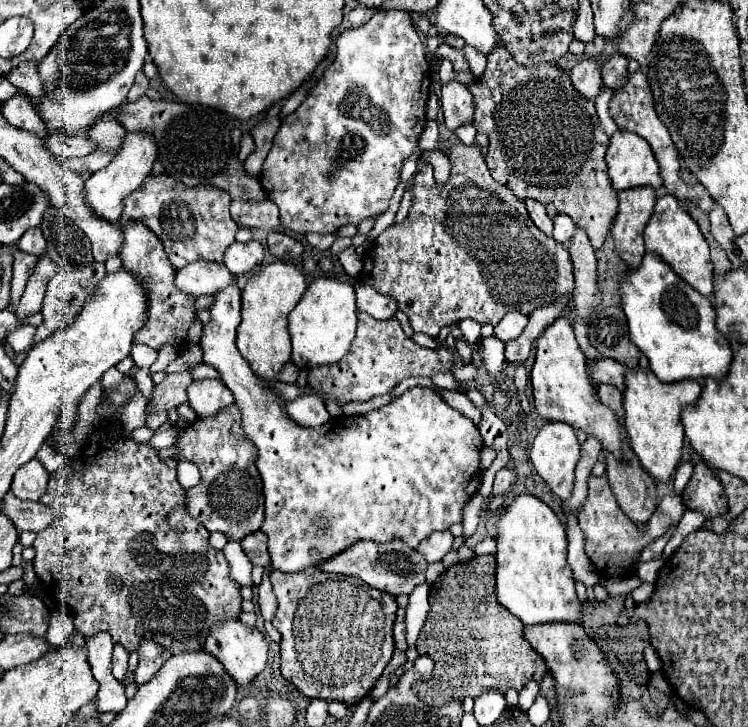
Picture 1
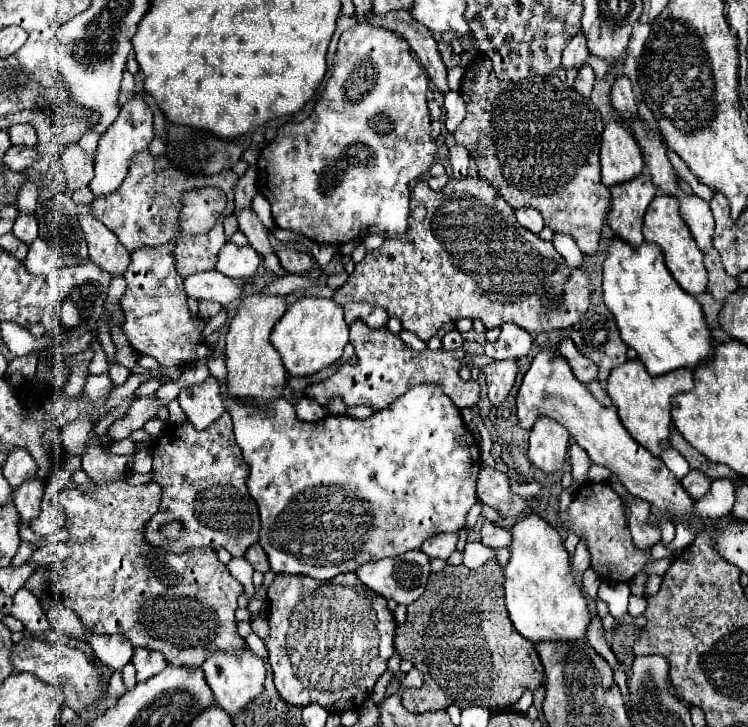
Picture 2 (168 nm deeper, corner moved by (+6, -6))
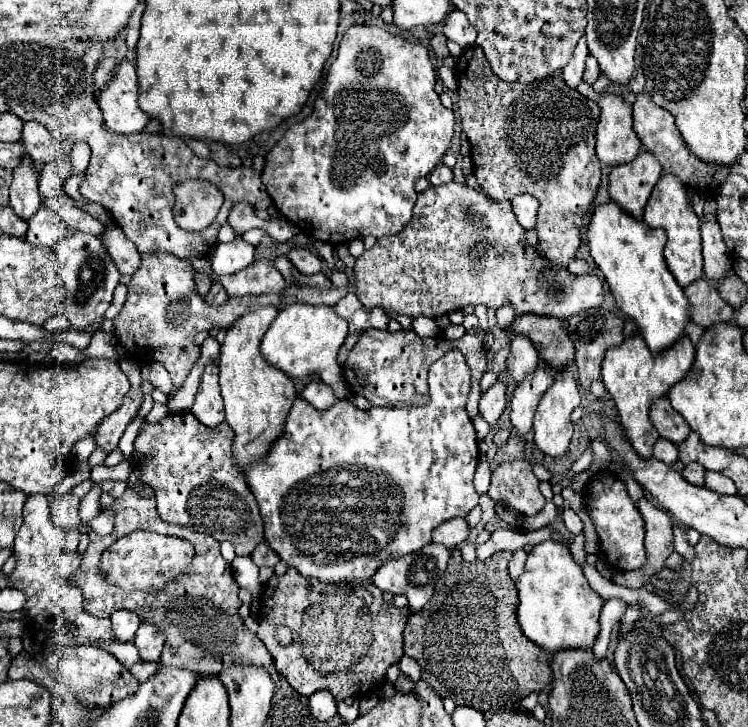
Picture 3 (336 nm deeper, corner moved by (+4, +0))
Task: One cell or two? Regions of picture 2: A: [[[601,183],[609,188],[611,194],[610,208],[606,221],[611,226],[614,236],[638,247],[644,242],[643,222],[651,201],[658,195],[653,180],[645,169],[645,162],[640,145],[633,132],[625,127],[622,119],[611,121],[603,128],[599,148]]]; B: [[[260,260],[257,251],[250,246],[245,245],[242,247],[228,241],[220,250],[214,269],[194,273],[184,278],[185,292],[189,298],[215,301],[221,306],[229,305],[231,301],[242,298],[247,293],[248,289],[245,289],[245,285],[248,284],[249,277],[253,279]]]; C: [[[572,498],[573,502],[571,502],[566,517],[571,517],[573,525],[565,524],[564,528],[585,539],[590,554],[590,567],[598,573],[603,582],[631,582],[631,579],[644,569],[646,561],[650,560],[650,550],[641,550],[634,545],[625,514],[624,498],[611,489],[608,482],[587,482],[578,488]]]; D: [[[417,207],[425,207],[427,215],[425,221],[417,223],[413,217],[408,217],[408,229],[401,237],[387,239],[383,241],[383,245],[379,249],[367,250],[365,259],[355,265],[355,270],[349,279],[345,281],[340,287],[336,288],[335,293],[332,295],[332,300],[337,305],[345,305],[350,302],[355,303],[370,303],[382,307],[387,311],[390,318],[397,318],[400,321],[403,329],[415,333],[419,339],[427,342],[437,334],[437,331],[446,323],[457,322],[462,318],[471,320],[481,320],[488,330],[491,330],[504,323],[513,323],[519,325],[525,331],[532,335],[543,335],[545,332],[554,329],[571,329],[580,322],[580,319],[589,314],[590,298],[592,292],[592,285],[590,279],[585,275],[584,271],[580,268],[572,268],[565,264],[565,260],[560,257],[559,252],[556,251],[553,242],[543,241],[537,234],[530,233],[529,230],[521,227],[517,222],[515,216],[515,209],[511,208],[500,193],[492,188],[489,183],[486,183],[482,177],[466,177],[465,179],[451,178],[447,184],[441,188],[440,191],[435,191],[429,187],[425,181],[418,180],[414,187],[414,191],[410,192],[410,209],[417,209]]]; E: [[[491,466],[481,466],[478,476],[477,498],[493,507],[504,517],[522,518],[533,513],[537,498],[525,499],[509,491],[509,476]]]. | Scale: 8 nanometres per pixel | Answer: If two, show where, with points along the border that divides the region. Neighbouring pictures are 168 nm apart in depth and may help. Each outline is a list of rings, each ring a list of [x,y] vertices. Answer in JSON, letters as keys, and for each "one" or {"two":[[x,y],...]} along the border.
{"A":{"two":[[645,169],[628,180],[617,182],[608,187]]},"B":{"two":[[214,269],[231,277],[242,277],[247,281]]},"C":"one","D":"one","E":"one"}

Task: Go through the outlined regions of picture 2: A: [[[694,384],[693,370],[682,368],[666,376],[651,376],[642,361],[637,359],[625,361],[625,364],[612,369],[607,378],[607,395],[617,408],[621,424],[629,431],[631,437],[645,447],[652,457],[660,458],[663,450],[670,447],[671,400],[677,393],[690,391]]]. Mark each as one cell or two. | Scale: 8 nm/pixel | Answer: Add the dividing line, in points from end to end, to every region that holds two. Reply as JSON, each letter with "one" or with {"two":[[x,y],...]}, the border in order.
{"A":"one"}

